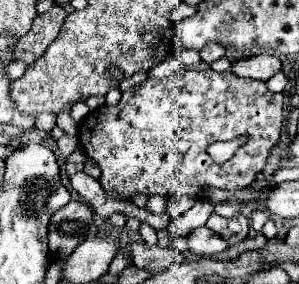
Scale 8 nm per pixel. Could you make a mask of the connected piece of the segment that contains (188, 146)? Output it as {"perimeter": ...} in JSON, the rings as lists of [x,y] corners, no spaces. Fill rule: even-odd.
{"perimeter":[[[185,69],[185,71],[177,71],[173,73],[171,77],[167,79],[145,79],[141,85],[129,89],[123,93],[121,97],[121,103],[109,107],[109,105],[103,105],[95,111],[91,111],[81,123],[79,123],[79,143],[85,151],[87,157],[93,157],[93,161],[101,167],[101,179],[99,183],[105,187],[105,193],[111,197],[111,199],[129,199],[137,193],[143,193],[143,195],[163,195],[163,197],[181,197],[181,195],[189,195],[193,199],[201,199],[201,189],[203,187],[217,187],[217,189],[229,189],[229,191],[235,191],[235,189],[241,189],[241,187],[247,187],[251,185],[255,179],[257,179],[257,173],[261,173],[267,165],[267,159],[273,151],[273,147],[279,143],[279,137],[281,137],[281,127],[283,127],[283,94],[271,92],[266,82],[255,79],[237,77],[231,70],[223,71],[222,73],[213,71],[213,69],[205,69],[205,71],[195,71],[195,69]],[[245,135],[247,137],[247,143],[243,147],[239,147],[235,151],[235,155],[217,165],[211,161],[211,157],[205,153],[205,149],[215,143],[215,141],[227,141],[227,139],[237,139]]]}

